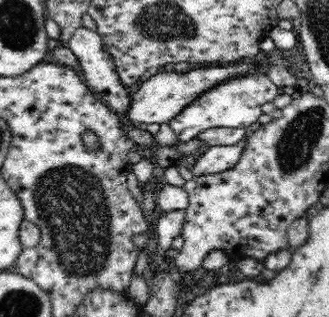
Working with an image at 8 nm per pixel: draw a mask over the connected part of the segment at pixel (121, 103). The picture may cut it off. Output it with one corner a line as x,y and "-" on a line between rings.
80,27
74,31
66,46
77,57
77,67
82,75
82,80
92,89
98,98
113,111
123,115
130,108
130,91
119,80
113,59
108,55
103,38
94,29

